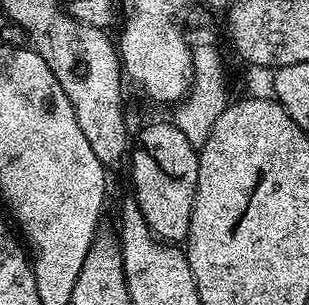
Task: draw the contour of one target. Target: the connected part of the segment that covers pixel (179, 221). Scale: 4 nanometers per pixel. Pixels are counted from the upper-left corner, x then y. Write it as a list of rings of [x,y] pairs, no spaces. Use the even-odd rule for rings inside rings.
[[[165,121],[165,123],[156,123],[153,127],[152,124],[145,126],[144,130],[135,136],[134,146],[130,151],[130,163],[131,159],[132,187],[136,190],[134,198],[138,209],[142,209],[142,217],[146,217],[146,225],[150,225],[152,232],[164,242],[173,245],[183,244],[188,238],[190,217],[194,209],[194,197],[198,185],[200,156],[197,148],[192,147],[190,141],[186,141],[186,137],[182,137],[175,123]]]

